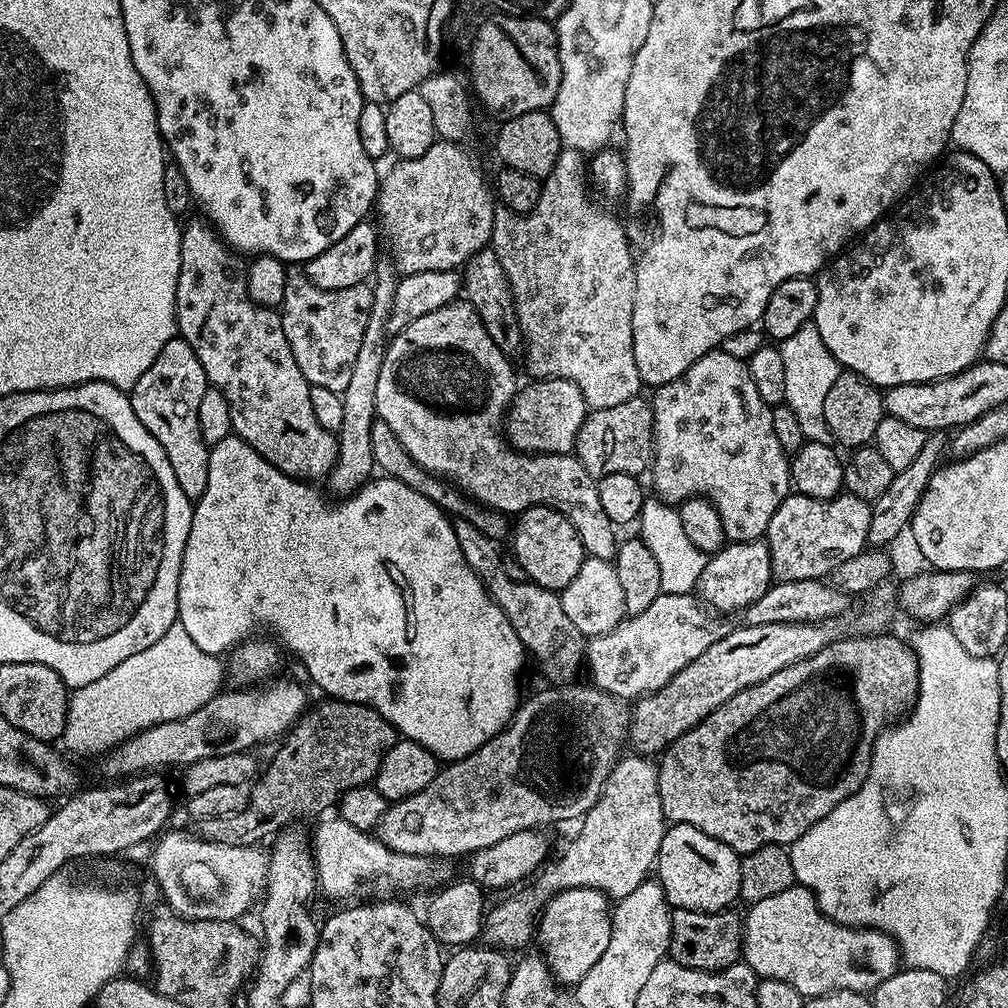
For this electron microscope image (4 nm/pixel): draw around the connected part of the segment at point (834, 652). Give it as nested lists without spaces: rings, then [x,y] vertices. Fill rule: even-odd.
[[[892,635],[845,636],[842,640],[836,640],[830,646],[818,650],[818,654],[802,662],[794,662],[786,666],[786,670],[778,670],[778,674],[770,674],[770,678],[734,694],[730,702],[722,702],[722,706],[718,706],[718,710],[698,722],[698,726],[694,726],[689,732],[682,734],[682,738],[669,744],[658,760],[658,794],[662,798],[665,821],[694,826],[702,830],[702,834],[718,838],[741,854],[753,852],[767,844],[790,846],[798,838],[802,838],[802,834],[806,834],[806,830],[810,830],[814,822],[826,818],[826,814],[830,814],[834,806],[850,798],[859,790],[862,782],[866,782],[872,761],[872,748],[875,747],[880,733],[915,705],[916,695],[920,693],[920,663],[916,660],[911,643],[904,641],[903,644],[898,637]]]

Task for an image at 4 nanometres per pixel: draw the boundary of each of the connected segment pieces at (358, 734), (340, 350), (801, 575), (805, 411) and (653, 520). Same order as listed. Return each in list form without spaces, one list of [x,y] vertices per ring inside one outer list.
[[[324,698],[321,699],[321,701],[321,704],[313,703],[311,707],[305,711],[304,715],[301,716],[299,722],[292,727],[292,731],[283,737],[282,743],[279,745],[281,748],[273,754],[272,761],[268,764],[268,769],[266,769],[265,772],[263,769],[263,771],[259,773],[258,779],[251,785],[248,805],[246,806],[246,810],[242,810],[242,814],[230,814],[226,818],[206,818],[205,820],[199,821],[198,835],[200,835],[203,840],[218,842],[222,846],[242,846],[243,848],[250,848],[259,845],[261,842],[264,842],[260,840],[266,839],[267,836],[273,835],[272,837],[275,837],[277,835],[275,832],[278,831],[279,828],[286,827],[287,824],[291,822],[292,816],[308,816],[311,812],[320,812],[323,808],[330,807],[331,804],[332,807],[339,805],[340,798],[345,796],[351,788],[363,788],[371,785],[373,781],[375,781],[378,770],[380,769],[382,758],[391,750],[393,744],[395,744],[398,739],[396,729],[393,728],[390,722],[386,722],[386,718],[382,718],[382,714],[378,714],[374,709],[365,704],[355,704],[354,702],[334,700],[331,698]]]
[[[303,271],[288,272],[286,294],[278,309],[280,321],[294,362],[298,362],[298,370],[312,388],[323,386],[344,393],[354,370],[354,358],[358,358],[358,346],[362,346],[362,334],[366,334],[371,305],[372,290],[367,283],[346,286],[346,290],[322,290],[309,282]]]
[[[799,494],[788,495],[782,502],[782,506],[774,510],[774,518],[770,518],[770,526],[766,533],[773,577],[777,581],[785,580],[786,582],[831,577],[832,571],[842,566],[846,558],[854,558],[854,554],[865,551],[868,544],[872,507],[869,501],[847,494],[841,494],[829,500],[819,500]]]
[[[809,322],[802,326],[790,338],[779,341],[778,347],[782,354],[782,363],[786,370],[786,398],[784,403],[794,410],[798,423],[802,425],[802,434],[805,441],[813,440],[823,444],[832,444],[832,431],[826,426],[826,393],[830,386],[838,382],[841,374],[840,363],[822,342],[822,334],[818,334],[815,323]]]
[[[659,498],[645,499],[638,521],[639,539],[650,548],[658,561],[658,574],[662,578],[660,591],[663,594],[689,594],[699,585],[702,572],[708,565],[708,556],[690,542],[686,529],[682,527],[682,518],[673,505]]]

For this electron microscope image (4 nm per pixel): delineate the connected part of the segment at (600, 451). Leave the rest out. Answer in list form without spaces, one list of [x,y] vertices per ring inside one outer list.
[[[643,395],[630,398],[618,406],[609,408],[593,408],[582,422],[582,430],[578,430],[578,438],[574,455],[578,462],[593,478],[599,478],[606,474],[618,474],[628,472],[631,476],[639,477],[640,472],[647,473],[652,463],[652,439],[654,438],[654,418],[652,417],[652,405]]]

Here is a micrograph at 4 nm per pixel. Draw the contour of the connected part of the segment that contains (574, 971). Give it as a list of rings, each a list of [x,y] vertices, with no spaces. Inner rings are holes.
[[[593,888],[562,890],[547,904],[538,921],[538,944],[544,961],[561,985],[575,986],[586,978],[610,943],[612,908],[603,892]]]

